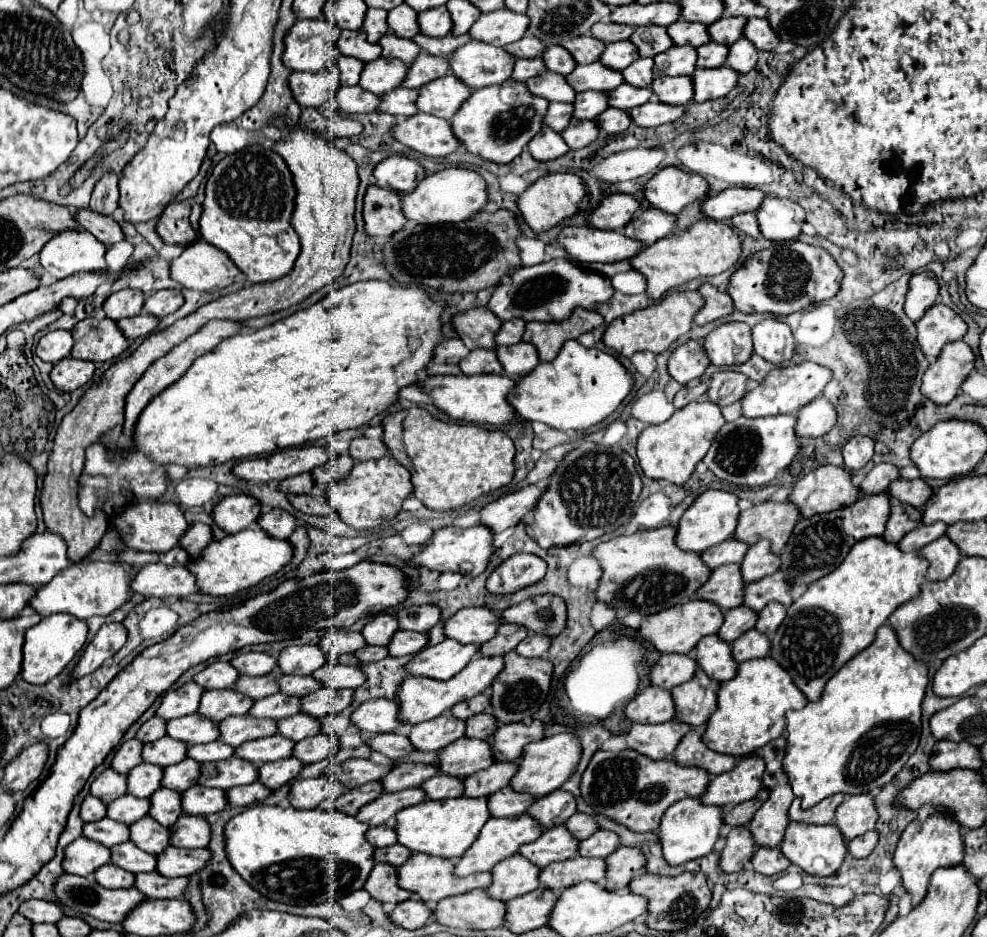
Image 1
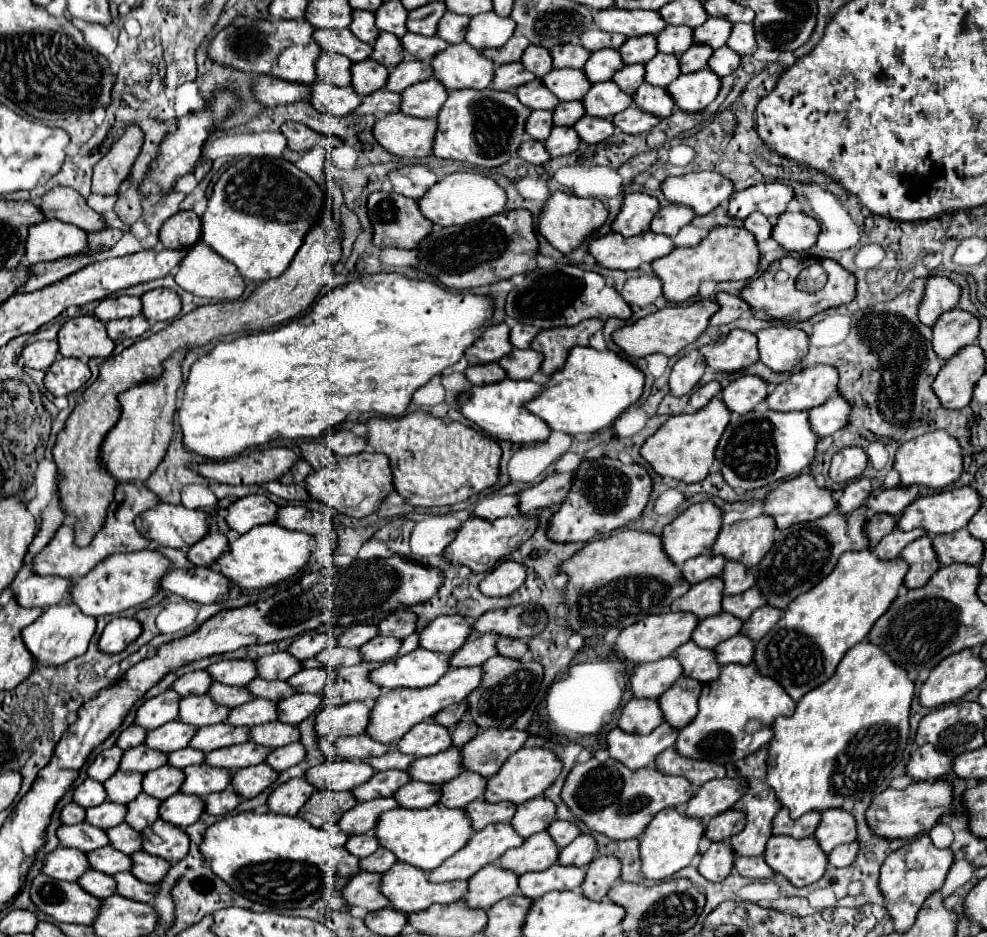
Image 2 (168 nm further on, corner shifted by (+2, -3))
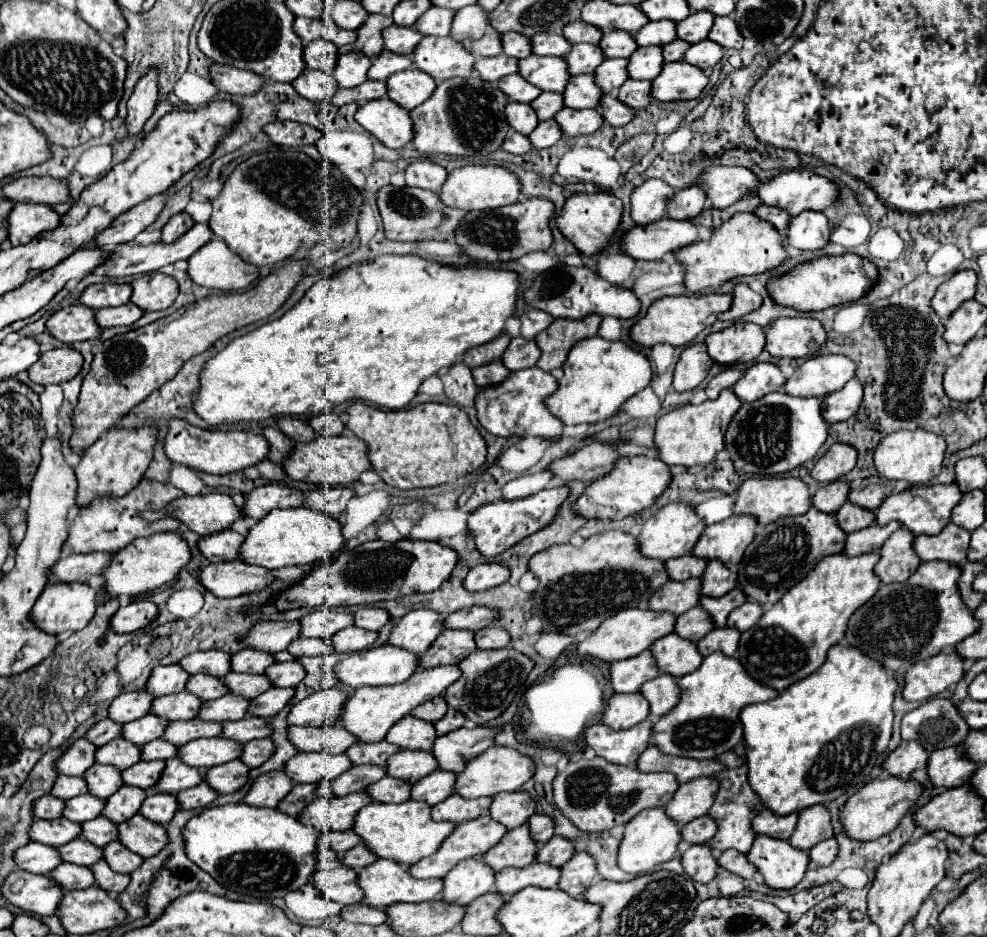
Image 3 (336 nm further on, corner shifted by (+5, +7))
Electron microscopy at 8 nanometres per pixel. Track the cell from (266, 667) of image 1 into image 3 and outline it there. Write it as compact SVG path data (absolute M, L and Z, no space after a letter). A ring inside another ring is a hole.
M205 650L205 652L193 652L179 660L179 664L189 674L211 674L215 678L223 678L231 670L229 654L221 650Z

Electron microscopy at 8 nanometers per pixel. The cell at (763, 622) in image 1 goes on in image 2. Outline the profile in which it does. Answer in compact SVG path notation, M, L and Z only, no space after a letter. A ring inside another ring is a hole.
M766 604L766 606L752 612L752 616L744 622L740 632L744 636L750 636L754 642L758 642L760 638L764 638L764 634L768 634L768 630L772 630L772 626L778 622L780 616L782 616L780 610Z

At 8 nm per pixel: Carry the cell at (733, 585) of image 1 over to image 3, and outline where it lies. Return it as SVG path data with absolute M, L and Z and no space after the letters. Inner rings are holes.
M689 578L683 582L669 580L649 598L649 608L655 612L671 612L679 616L699 604L699 590L699 578Z

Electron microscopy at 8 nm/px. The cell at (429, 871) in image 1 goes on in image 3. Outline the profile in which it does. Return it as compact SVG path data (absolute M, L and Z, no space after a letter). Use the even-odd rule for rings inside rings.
M375 860L375 864L365 866L363 870L357 872L357 884L363 890L363 904L373 906L373 908L387 908L393 902L427 902L427 900L439 900L441 890L443 890L443 880L433 878L433 880L417 880L413 878L407 870L403 870L401 864L395 860Z

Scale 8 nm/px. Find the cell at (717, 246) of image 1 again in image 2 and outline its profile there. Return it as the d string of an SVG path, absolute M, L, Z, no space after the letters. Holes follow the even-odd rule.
M716 226L710 230L710 234L700 240L700 244L692 248L676 248L672 254L666 254L664 258L658 258L652 262L654 274L662 280L664 286L664 298L668 302L684 302L692 298L698 292L700 282L714 280L748 280L756 274L760 264L760 252L756 248L754 236L746 228L734 228L734 226Z

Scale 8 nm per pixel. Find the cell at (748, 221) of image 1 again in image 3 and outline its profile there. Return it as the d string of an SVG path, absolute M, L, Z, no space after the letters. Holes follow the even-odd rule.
M761 206L761 208L755 210L755 214L763 220L771 222L779 232L785 232L787 226L789 226L789 220L791 220L791 216L785 210L775 208L775 206Z

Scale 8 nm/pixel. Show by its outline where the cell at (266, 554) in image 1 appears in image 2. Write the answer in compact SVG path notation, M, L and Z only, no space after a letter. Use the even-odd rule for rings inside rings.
M264 524L264 526L254 526L250 532L230 542L230 550L222 554L214 564L224 574L224 578L228 578L240 590L266 588L278 584L284 578L294 576L308 562L314 544L316 542L310 534L292 532L280 528L278 524Z

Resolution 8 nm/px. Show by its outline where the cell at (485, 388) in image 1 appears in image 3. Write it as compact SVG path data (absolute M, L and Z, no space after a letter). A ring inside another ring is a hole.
M537 366L519 370L519 372L511 372L505 378L505 382L501 382L497 386L481 388L481 392L475 400L477 418L487 432L497 434L501 438L539 436L549 442L557 442L563 436L563 422L557 420L557 416L553 416L545 408L545 398L551 396L553 390L557 390L555 376L549 372L543 372Z

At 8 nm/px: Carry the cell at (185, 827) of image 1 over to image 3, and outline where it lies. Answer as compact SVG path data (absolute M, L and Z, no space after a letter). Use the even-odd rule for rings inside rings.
M135 814L133 818L117 824L119 842L141 858L155 856L167 844L167 832L161 824L153 824L143 816Z

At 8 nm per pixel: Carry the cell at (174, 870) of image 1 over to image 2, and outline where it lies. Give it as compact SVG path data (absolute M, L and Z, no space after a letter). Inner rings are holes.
M136 852L132 854L134 866L132 866L132 874L148 884L156 884L160 880L164 880L164 874L168 874L168 866L172 866L170 862L164 862L164 858L152 858L152 854L144 854L144 852Z

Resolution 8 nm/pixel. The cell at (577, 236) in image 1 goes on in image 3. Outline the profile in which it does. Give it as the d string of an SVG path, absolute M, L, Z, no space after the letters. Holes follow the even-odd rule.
M663 218L659 222L647 224L647 226L637 226L631 232L623 236L623 250L635 260L661 260L669 252L677 252L679 248L685 248L693 242L699 240L697 228L693 222L683 222L683 220L673 220L673 218Z

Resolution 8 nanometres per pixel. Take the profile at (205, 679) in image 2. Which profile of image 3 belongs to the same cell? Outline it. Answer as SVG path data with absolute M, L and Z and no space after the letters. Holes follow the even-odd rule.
M179 664L157 666L157 668L153 668L153 672L145 684L145 690L153 696L177 694L177 692L185 690L187 678L189 678L189 674Z

